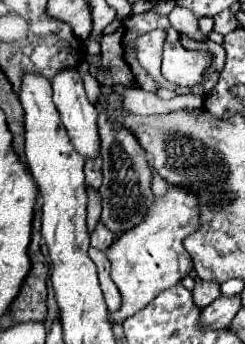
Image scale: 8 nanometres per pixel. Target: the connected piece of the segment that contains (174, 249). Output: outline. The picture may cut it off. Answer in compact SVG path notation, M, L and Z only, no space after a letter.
M169 184L167 192L153 200L153 206L149 206L149 214L143 218L143 222L133 230L127 230L107 250L107 258L111 260L111 278L123 296L121 308L111 314L113 322L123 322L137 310L145 308L159 292L175 286L191 272L193 262L183 246L183 240L189 234L195 234L199 226L201 220L197 194L187 186Z

